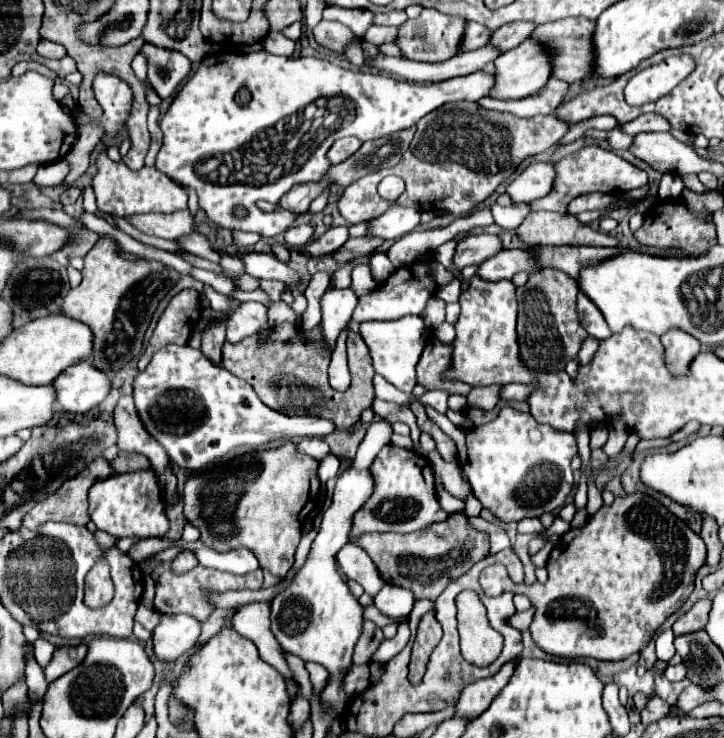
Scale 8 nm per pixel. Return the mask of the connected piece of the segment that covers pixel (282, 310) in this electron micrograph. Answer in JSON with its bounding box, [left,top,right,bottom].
[269,302,301,326]

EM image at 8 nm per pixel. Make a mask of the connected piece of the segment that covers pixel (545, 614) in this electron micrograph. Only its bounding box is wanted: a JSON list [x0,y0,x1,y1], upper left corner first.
[481,492,705,660]

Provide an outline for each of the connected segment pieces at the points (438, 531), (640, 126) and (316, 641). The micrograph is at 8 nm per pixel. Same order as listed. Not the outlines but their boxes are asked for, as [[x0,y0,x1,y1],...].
[[355,514,489,600],[619,114,671,136],[271,464,375,714]]

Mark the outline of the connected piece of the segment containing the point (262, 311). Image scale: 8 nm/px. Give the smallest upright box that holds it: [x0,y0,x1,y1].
[227,302,267,342]

